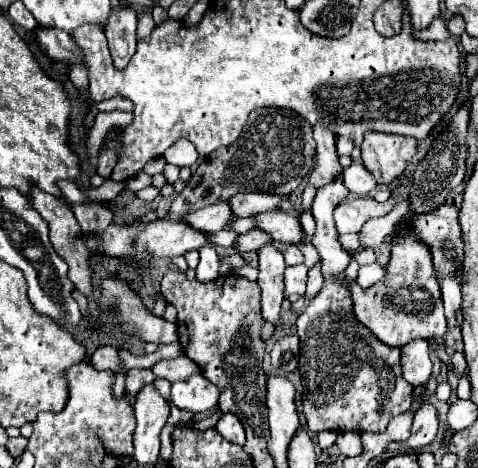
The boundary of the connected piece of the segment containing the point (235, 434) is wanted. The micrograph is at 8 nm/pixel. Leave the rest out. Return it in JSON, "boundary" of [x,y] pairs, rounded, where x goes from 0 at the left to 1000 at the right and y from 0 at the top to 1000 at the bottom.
{"boundary":[[[481,882],[464,887],[464,891],[456,895],[456,904],[452,904],[452,921],[456,921],[469,938],[477,938],[481,947],[506,951],[506,947],[515,942],[515,929],[510,929],[506,908],[498,904],[498,891],[494,891],[494,887],[481,887]]]}

